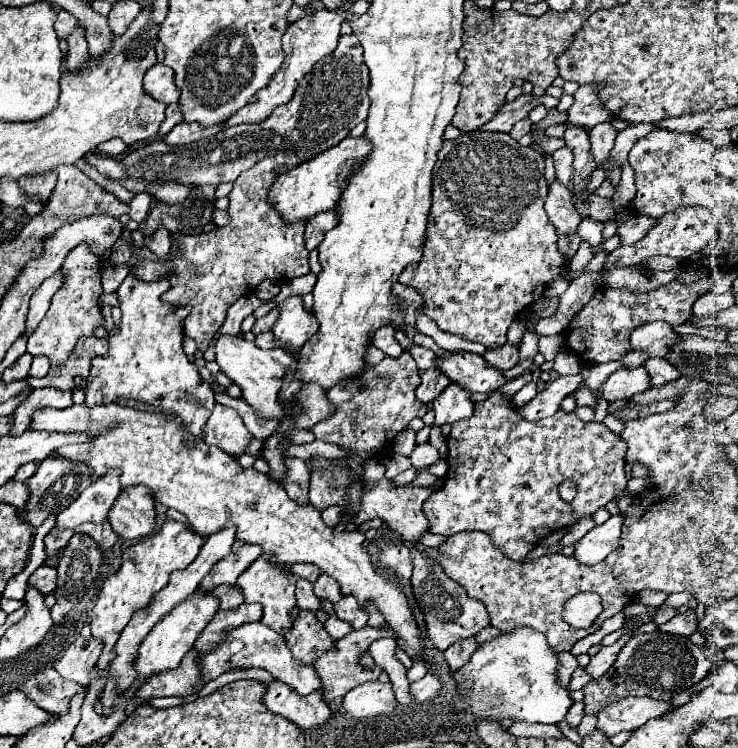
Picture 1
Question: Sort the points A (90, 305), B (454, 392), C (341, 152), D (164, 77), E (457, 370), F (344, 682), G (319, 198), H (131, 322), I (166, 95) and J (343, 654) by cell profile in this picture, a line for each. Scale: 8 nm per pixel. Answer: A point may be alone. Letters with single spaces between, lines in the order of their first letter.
A
B
C G
D I
E
F J
H

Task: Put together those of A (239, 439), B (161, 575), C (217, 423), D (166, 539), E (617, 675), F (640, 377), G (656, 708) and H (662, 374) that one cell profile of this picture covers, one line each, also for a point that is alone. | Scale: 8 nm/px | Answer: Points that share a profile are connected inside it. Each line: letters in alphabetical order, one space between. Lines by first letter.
A C
B D
E
F
G
H

